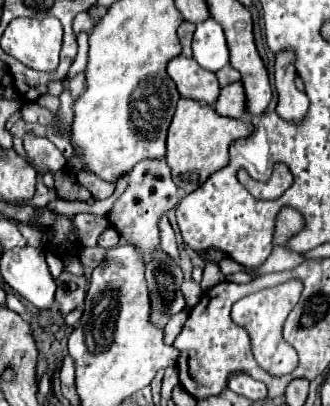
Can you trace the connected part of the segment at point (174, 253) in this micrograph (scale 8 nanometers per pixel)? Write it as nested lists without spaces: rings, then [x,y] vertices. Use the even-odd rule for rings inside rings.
[[[167,216],[161,218],[159,230],[161,230],[161,250],[167,252],[167,256],[169,256],[171,260],[179,262],[179,250],[177,250],[177,242],[175,242],[175,232],[173,232]]]

